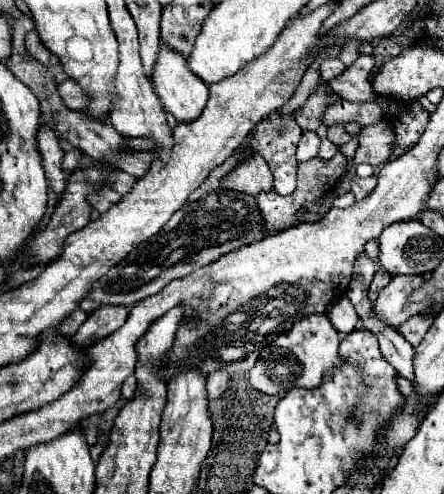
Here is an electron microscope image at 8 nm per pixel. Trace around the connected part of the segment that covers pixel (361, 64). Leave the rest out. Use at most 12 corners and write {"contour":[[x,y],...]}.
{"contour":[[359,53],[357,61],[331,79],[343,99],[375,101],[369,71],[375,57]]}

